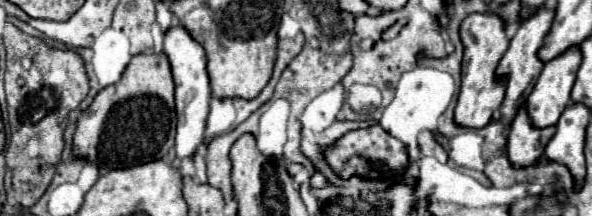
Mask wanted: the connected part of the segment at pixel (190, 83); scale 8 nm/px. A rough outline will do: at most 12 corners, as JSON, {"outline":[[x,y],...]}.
{"outline":[[165,31],[179,157],[205,139],[211,85],[203,45]]}

